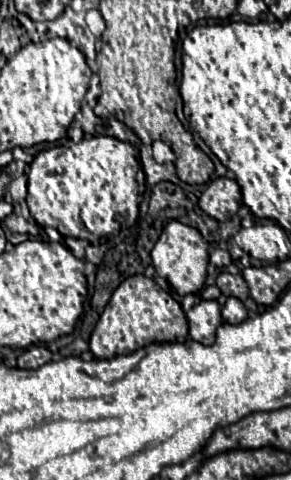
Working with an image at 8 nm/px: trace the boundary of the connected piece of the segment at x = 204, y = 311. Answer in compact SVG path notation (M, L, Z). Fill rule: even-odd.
M202 300L200 304L196 304L194 308L190 308L186 312L186 318L190 324L192 340L196 340L204 346L212 346L216 328L222 324L220 304L216 300Z

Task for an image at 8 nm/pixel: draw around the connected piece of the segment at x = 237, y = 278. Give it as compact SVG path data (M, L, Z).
M222 272L218 278L216 278L216 286L222 290L224 296L234 296L238 300L246 300L250 294L248 294L248 286L244 282L244 278L240 274L230 274L230 272Z

